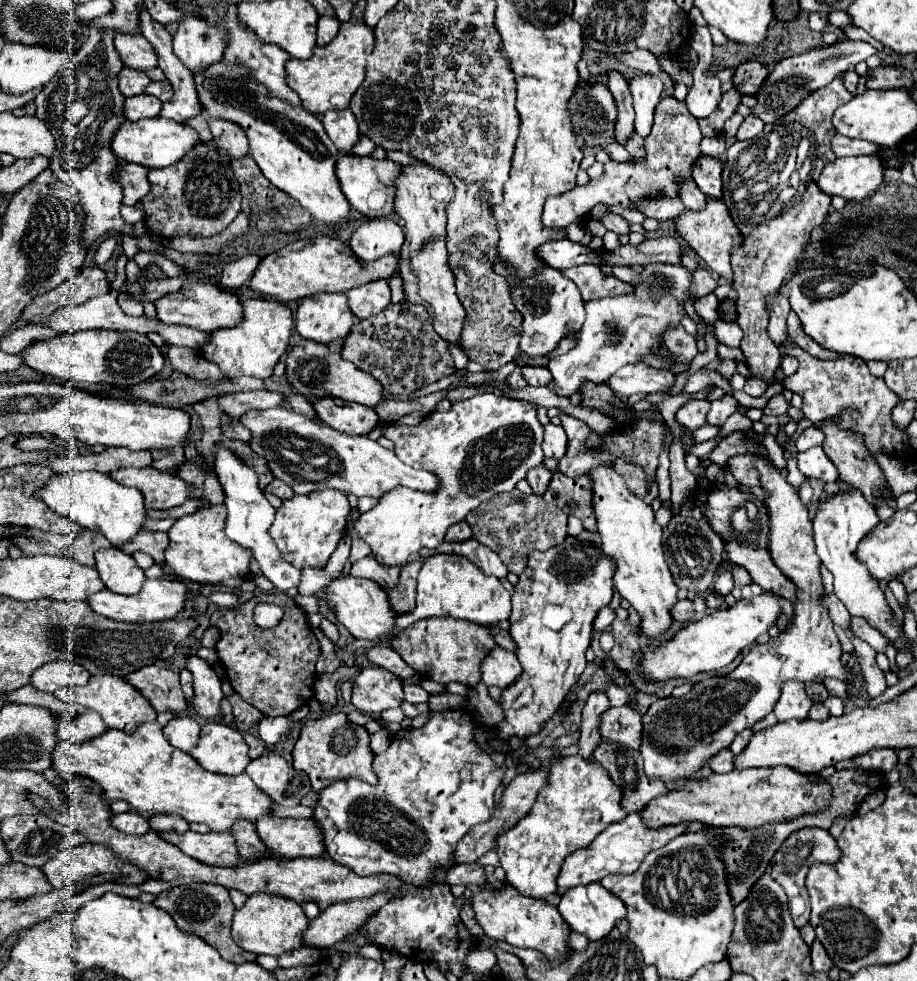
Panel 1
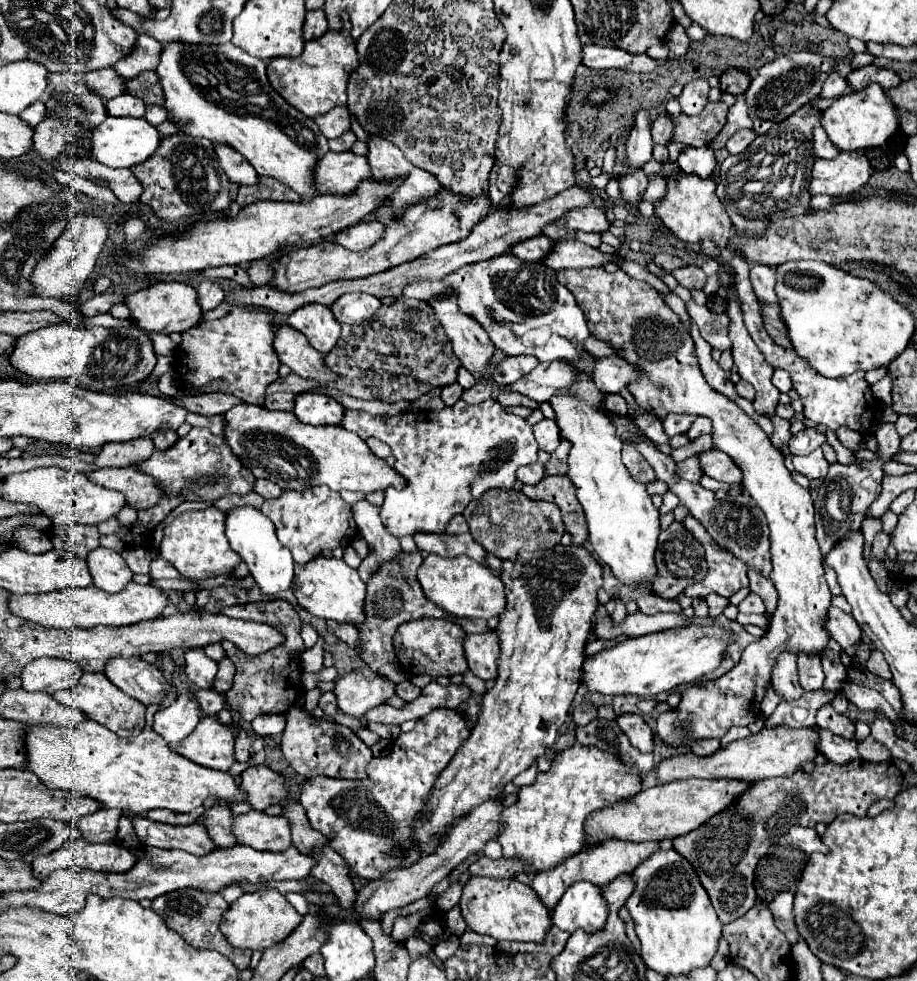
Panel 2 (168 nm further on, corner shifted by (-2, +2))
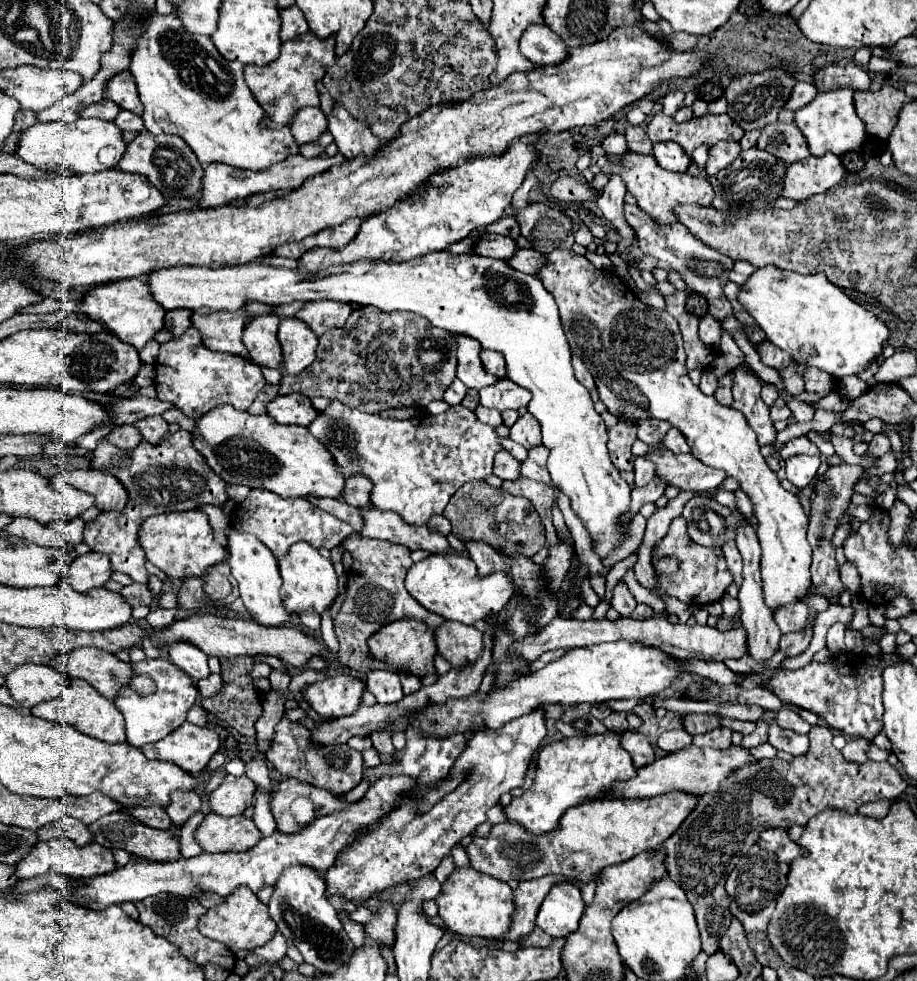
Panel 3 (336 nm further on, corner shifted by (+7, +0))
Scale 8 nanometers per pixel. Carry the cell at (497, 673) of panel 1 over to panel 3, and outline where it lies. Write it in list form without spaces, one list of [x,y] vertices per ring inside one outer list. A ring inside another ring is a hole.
[[[446,620],[440,628],[436,628],[436,646],[454,668],[464,668],[478,660],[484,648],[484,638],[474,626]]]

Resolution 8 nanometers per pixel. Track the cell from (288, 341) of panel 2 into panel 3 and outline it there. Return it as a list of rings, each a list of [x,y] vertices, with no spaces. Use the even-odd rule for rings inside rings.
[[[274,314],[252,318],[244,328],[244,344],[256,364],[282,370],[282,346],[276,334],[278,324],[280,320]]]

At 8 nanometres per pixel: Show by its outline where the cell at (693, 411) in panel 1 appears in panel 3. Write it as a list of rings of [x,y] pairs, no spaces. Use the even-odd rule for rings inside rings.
[[[646,418],[638,422],[638,438],[646,444],[660,444],[662,436],[666,436],[666,432],[672,428],[672,424],[666,424],[666,420],[654,420],[654,418]]]

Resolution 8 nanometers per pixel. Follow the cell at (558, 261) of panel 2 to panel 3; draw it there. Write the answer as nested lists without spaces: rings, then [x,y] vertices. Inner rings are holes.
[[[522,248],[518,250],[510,260],[510,266],[512,268],[518,268],[520,272],[526,272],[526,274],[536,274],[538,268],[542,268],[542,264],[546,264],[546,254],[540,254],[538,250],[534,248]]]

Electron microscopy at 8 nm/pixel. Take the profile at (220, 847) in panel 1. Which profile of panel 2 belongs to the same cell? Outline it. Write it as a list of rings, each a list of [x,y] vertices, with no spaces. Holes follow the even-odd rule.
[[[137,816],[133,818],[133,830],[139,836],[143,846],[157,846],[167,850],[185,850],[193,856],[209,854],[215,844],[211,842],[209,834],[201,824],[191,826],[171,826],[161,822],[151,822],[149,818]]]

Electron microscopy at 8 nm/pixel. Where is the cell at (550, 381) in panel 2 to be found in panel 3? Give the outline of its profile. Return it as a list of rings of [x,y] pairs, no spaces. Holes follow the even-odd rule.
[[[506,378],[480,390],[480,404],[486,408],[496,408],[500,412],[508,408],[514,408],[514,410],[526,408],[528,402],[530,402],[530,392],[526,392],[526,388]]]

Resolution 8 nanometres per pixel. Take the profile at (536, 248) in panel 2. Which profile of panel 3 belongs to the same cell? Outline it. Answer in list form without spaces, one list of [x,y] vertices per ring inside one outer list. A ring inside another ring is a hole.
[[[492,234],[482,236],[474,246],[474,254],[488,256],[488,258],[502,258],[502,260],[508,260],[508,256],[514,256],[516,250],[518,250],[518,244],[514,238],[492,236]]]

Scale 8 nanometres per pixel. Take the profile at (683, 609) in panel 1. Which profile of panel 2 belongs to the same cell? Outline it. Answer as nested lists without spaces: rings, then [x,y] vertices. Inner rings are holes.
[[[641,594],[637,600],[637,606],[643,614],[659,614],[659,612],[681,612],[679,604],[673,602],[673,600],[663,600],[663,598],[657,598],[653,594]]]

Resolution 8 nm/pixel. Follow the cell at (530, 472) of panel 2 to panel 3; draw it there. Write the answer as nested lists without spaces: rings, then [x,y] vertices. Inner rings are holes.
[[[498,452],[494,460],[494,474],[502,480],[516,480],[520,476],[520,462],[510,452]]]

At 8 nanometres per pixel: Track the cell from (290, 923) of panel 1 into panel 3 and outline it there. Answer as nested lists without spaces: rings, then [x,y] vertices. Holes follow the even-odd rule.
[[[238,888],[238,890],[234,890],[234,894],[230,894],[224,900],[224,904],[210,908],[206,912],[206,916],[200,918],[198,930],[210,940],[218,940],[218,942],[226,944],[232,952],[238,952],[238,950],[252,952],[254,948],[270,942],[274,938],[274,934],[278,932],[278,926],[274,924],[266,904],[260,902],[258,896],[254,892],[250,892],[250,888]]]

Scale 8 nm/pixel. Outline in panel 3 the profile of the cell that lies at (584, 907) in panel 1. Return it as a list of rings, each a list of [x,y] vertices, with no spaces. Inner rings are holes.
[[[558,882],[544,898],[536,926],[554,938],[568,936],[570,932],[576,932],[582,914],[584,898],[580,886],[574,882]]]

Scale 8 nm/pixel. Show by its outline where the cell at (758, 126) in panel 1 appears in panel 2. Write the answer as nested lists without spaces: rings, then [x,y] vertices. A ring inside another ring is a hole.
[[[739,130],[727,140],[725,148],[729,154],[743,154],[743,150],[747,150],[747,146],[755,140],[755,136],[757,134],[753,130]]]

